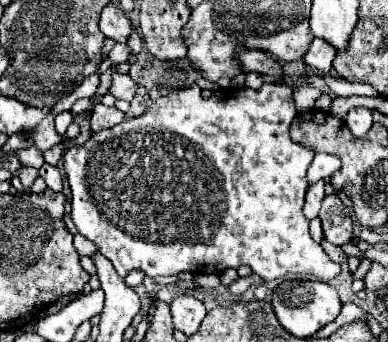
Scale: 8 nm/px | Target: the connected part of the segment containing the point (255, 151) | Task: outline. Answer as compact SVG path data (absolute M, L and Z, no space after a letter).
M266 82L262 88L252 90L252 88L218 88L212 92L210 98L202 96L202 90L194 84L186 90L174 90L168 96L158 98L142 116L124 120L116 124L114 128L96 132L88 138L88 142L80 148L70 146L64 150L64 170L72 188L72 220L82 236L92 240L98 248L100 254L106 256L116 272L124 278L130 270L144 270L146 276L172 276L180 272L224 272L228 268L238 268L238 266L250 266L254 274L258 274L264 280L276 280L286 274L312 274L316 278L332 280L340 274L340 264L332 262L326 252L322 250L320 244L316 244L310 238L308 232L308 218L302 214L304 206L304 194L308 190L308 180L306 180L306 170L314 158L314 150L302 144L292 142L290 138L290 124L296 118L296 108L292 102L292 88L286 84L272 84Z

